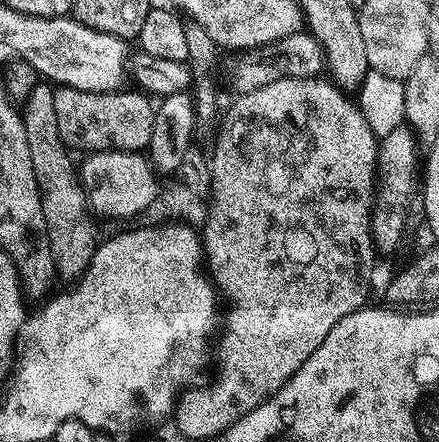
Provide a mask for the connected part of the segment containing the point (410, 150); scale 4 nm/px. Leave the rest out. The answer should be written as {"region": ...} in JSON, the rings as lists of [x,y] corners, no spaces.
{"region":[[[401,125],[391,133],[386,133],[376,144],[376,180],[374,182],[374,202],[372,205],[372,246],[381,256],[392,255],[404,237],[404,221],[408,215],[408,194],[418,183],[418,163],[416,167],[416,147],[418,141],[406,125]]]}

